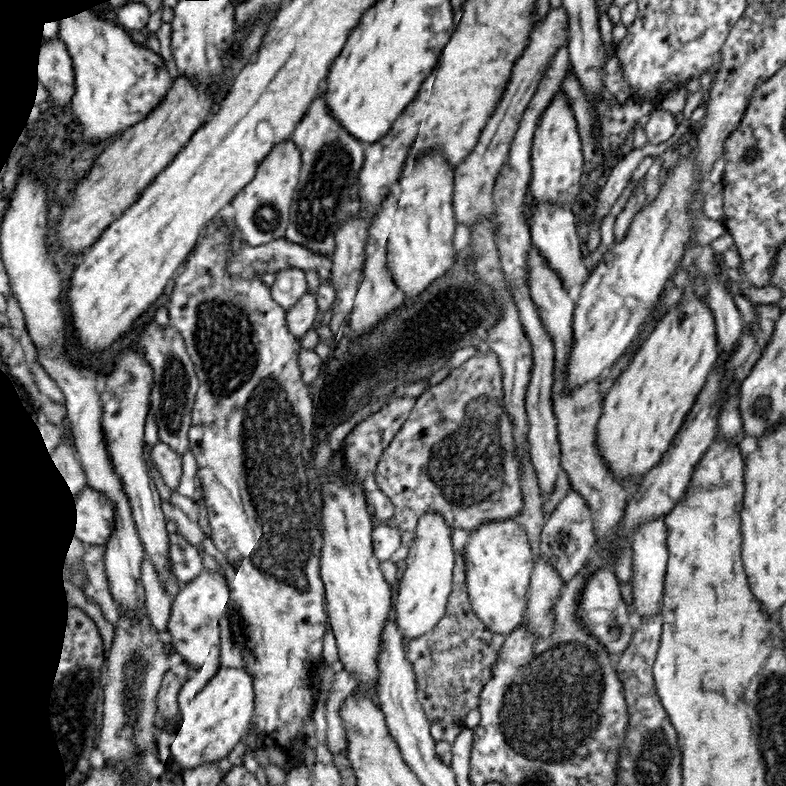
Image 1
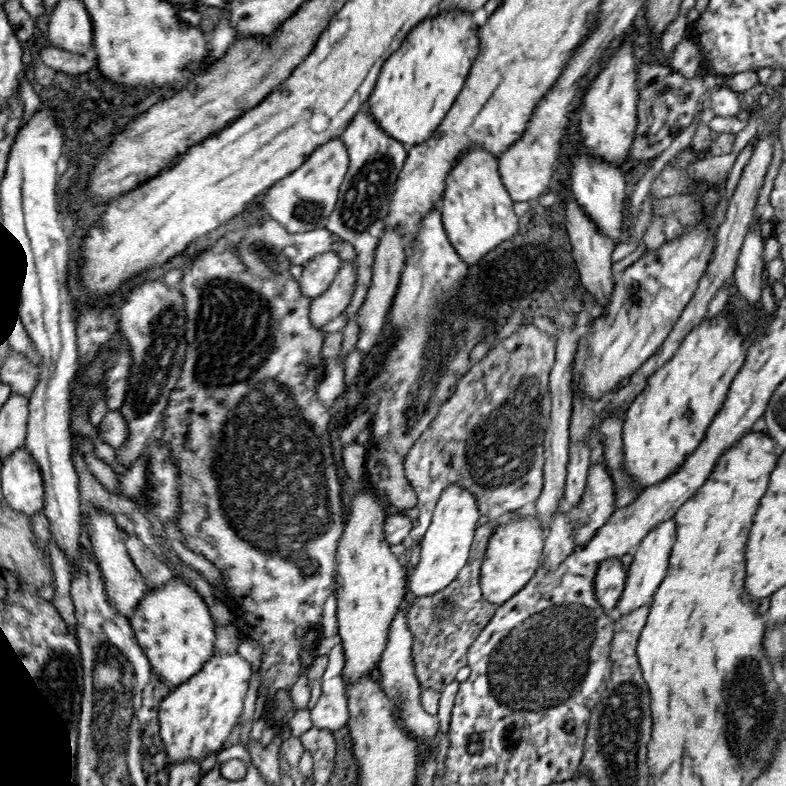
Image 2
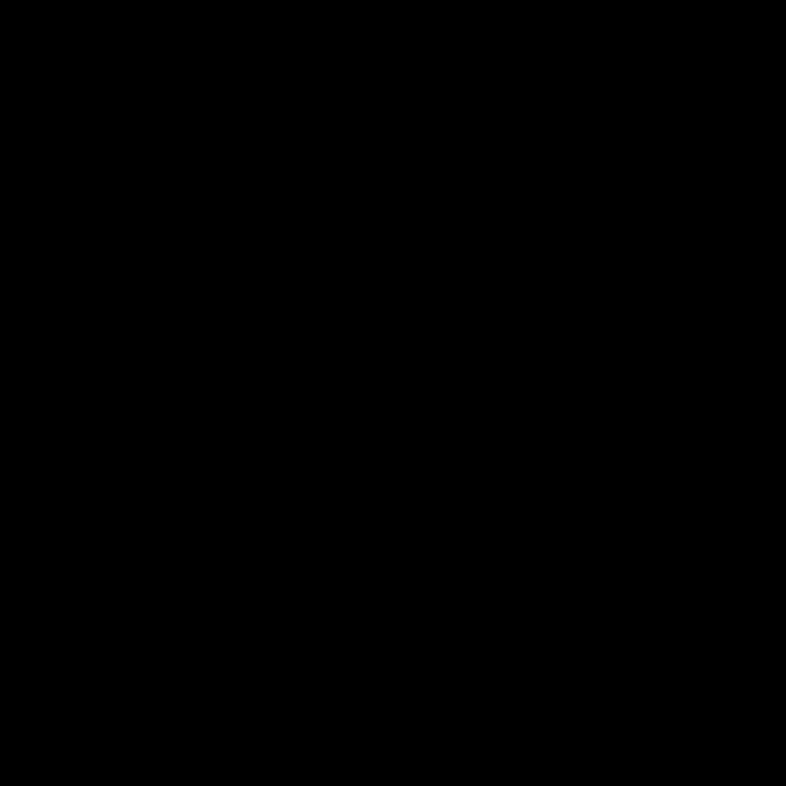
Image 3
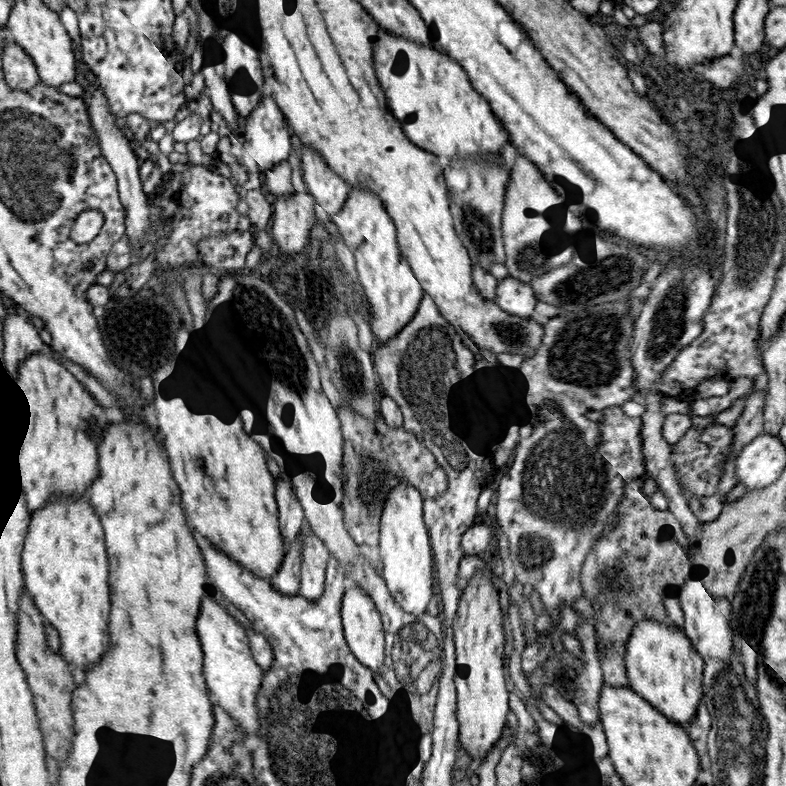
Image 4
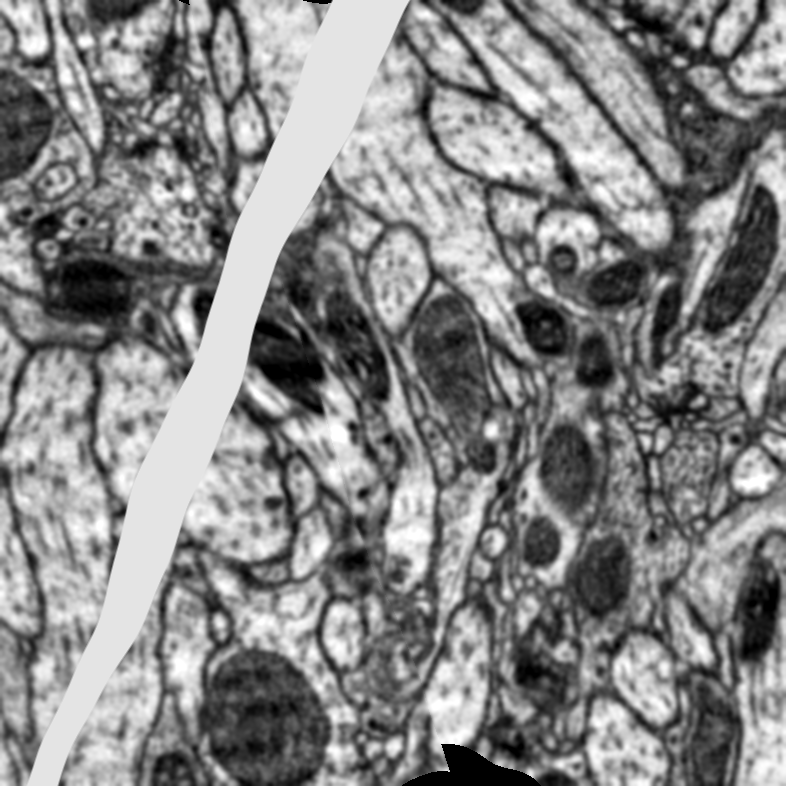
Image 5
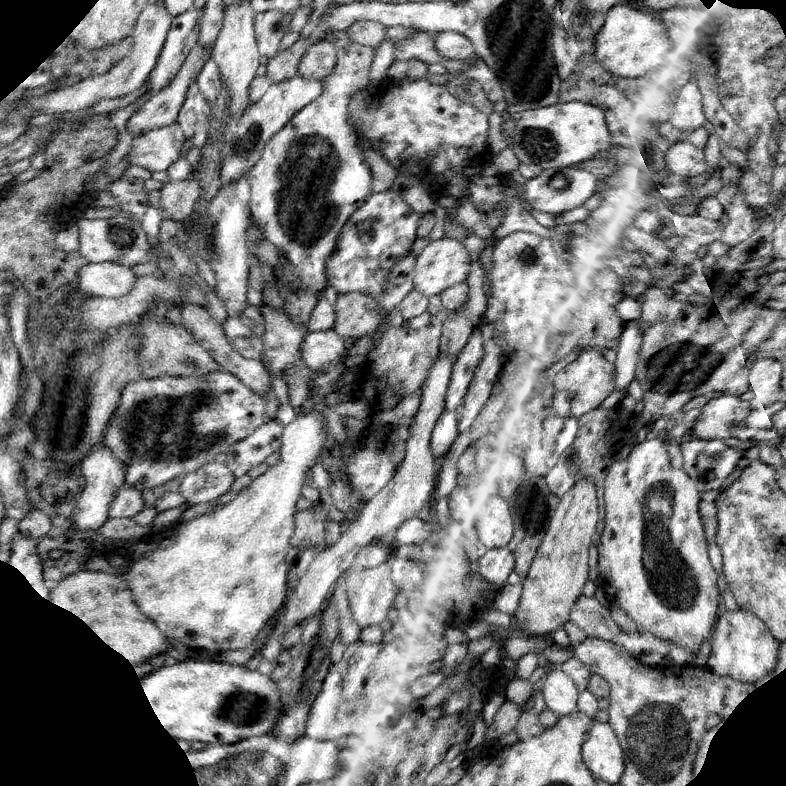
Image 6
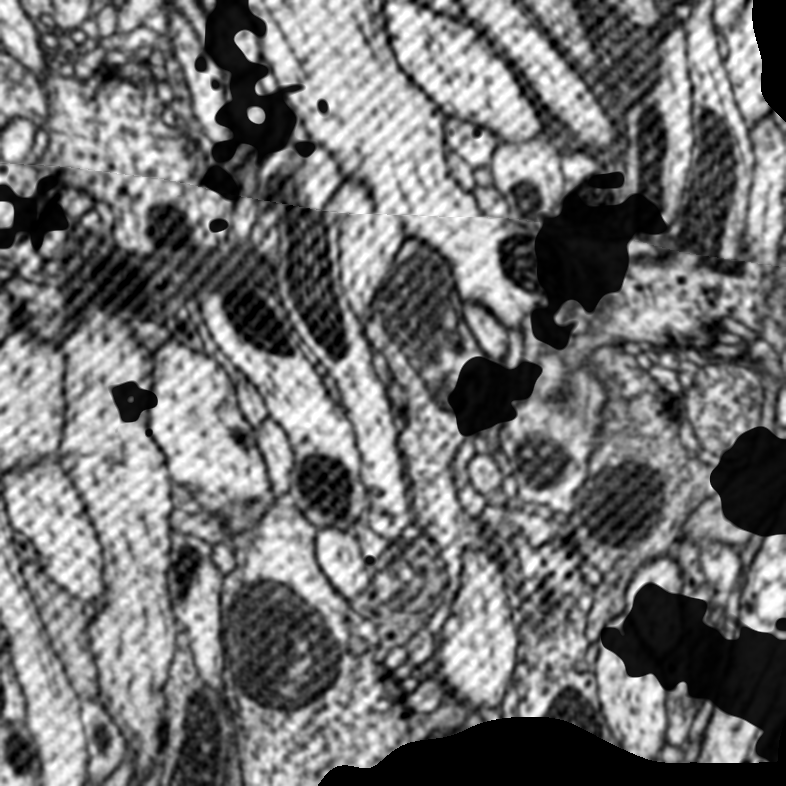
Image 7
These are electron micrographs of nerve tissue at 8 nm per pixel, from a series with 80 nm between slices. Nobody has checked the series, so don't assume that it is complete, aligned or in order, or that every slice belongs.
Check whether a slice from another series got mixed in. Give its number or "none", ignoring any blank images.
6

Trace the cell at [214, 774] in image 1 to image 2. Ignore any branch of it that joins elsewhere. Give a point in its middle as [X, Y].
[186, 775]

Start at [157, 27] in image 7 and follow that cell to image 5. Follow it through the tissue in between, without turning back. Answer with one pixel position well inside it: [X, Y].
[170, 108]

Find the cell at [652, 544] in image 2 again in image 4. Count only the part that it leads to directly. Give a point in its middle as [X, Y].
[235, 676]

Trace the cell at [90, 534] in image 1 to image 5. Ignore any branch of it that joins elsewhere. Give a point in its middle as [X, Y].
[755, 471]

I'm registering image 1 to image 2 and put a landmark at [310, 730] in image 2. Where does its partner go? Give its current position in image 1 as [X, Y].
[318, 759]

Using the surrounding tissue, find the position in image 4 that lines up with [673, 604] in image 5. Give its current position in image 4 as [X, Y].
[699, 616]

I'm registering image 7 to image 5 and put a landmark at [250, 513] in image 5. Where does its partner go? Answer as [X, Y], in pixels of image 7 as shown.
[221, 444]

